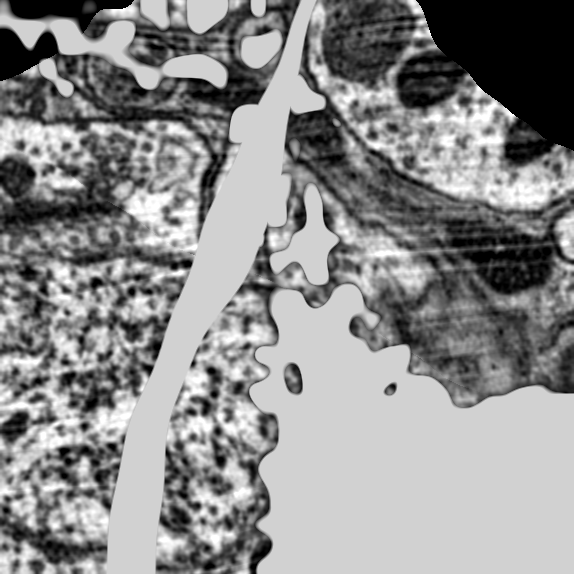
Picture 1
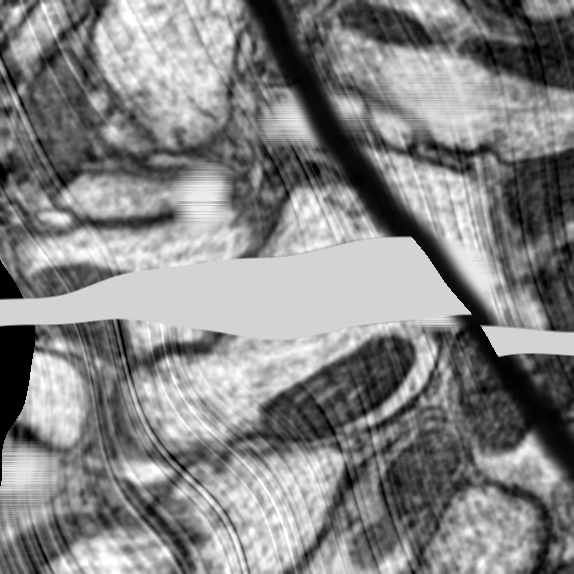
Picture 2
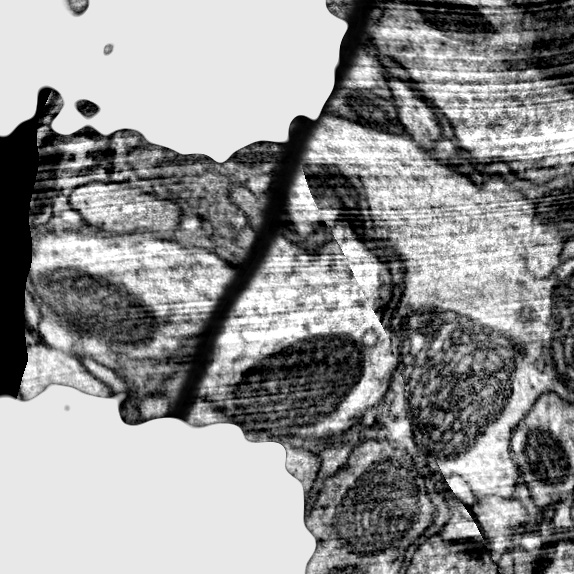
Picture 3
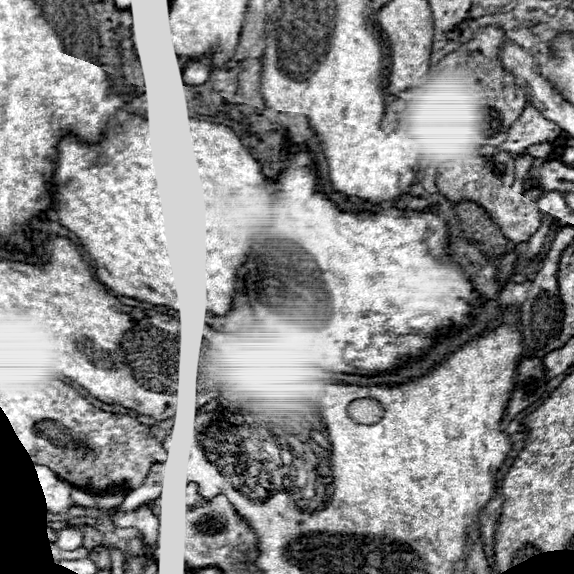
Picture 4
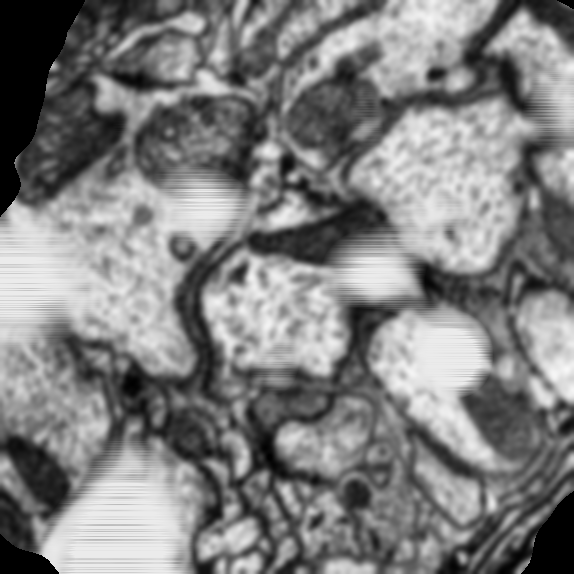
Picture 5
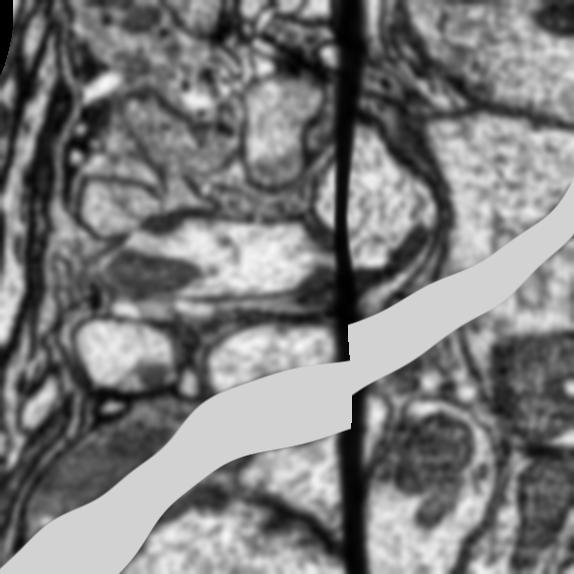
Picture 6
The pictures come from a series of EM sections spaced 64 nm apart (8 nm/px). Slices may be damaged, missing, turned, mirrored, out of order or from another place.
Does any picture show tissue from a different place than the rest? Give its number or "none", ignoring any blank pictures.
1

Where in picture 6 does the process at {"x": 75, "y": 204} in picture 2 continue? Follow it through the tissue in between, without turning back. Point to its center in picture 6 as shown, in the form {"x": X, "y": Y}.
{"x": 114, "y": 210}

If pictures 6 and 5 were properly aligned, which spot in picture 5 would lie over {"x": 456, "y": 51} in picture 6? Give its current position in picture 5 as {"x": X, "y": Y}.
{"x": 56, "y": 398}

